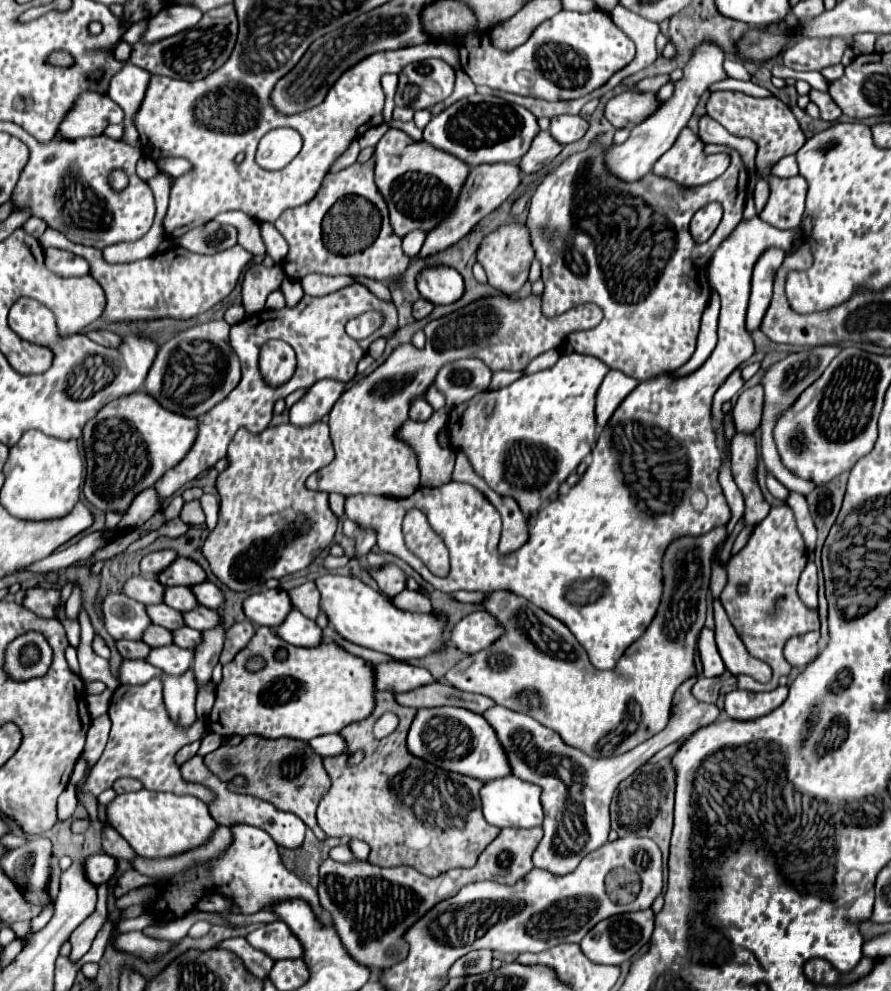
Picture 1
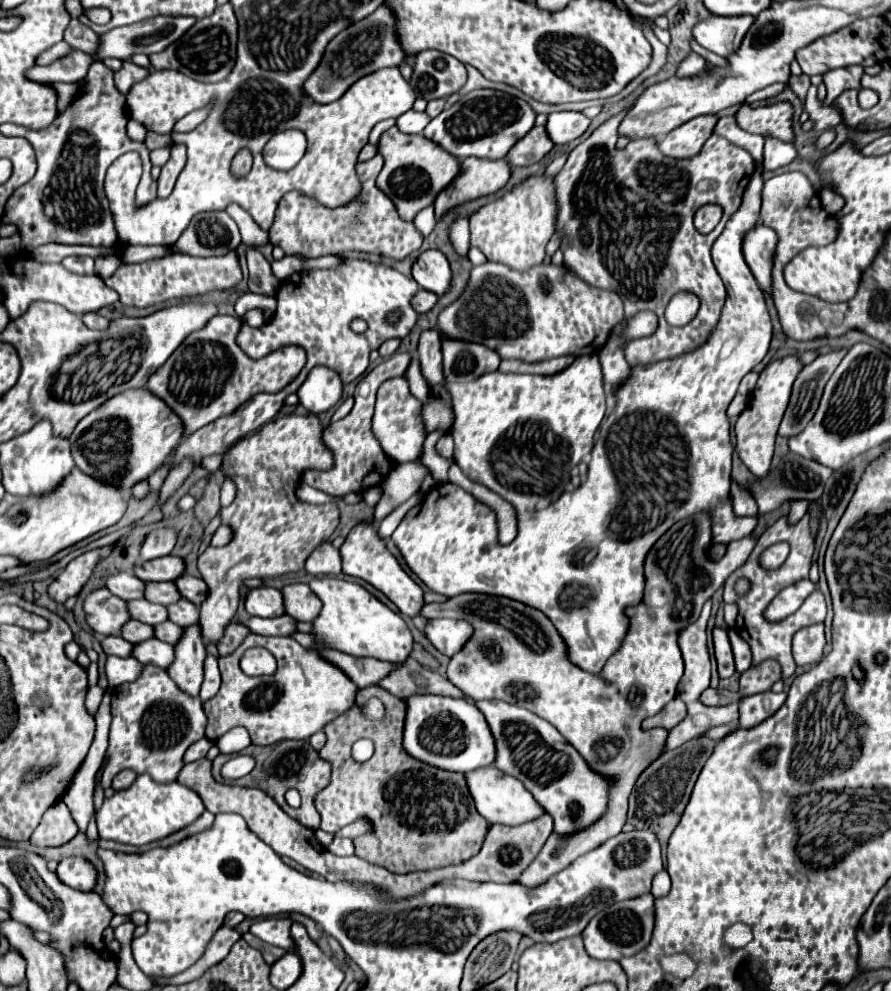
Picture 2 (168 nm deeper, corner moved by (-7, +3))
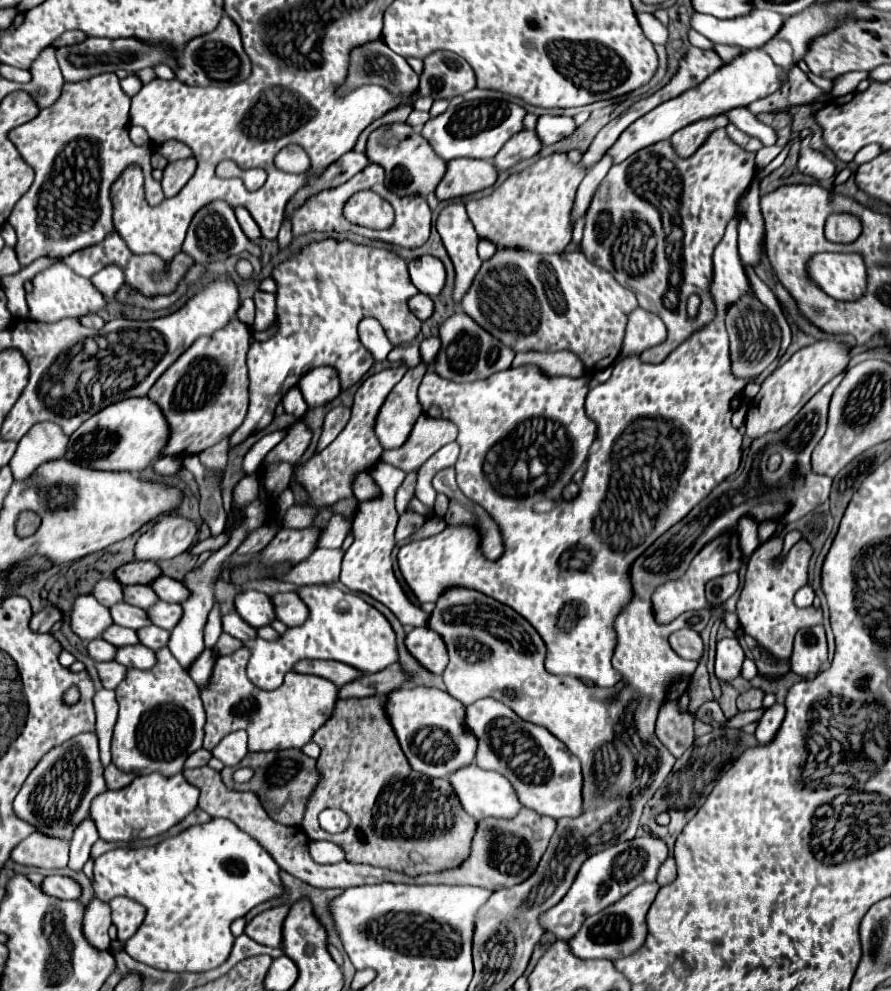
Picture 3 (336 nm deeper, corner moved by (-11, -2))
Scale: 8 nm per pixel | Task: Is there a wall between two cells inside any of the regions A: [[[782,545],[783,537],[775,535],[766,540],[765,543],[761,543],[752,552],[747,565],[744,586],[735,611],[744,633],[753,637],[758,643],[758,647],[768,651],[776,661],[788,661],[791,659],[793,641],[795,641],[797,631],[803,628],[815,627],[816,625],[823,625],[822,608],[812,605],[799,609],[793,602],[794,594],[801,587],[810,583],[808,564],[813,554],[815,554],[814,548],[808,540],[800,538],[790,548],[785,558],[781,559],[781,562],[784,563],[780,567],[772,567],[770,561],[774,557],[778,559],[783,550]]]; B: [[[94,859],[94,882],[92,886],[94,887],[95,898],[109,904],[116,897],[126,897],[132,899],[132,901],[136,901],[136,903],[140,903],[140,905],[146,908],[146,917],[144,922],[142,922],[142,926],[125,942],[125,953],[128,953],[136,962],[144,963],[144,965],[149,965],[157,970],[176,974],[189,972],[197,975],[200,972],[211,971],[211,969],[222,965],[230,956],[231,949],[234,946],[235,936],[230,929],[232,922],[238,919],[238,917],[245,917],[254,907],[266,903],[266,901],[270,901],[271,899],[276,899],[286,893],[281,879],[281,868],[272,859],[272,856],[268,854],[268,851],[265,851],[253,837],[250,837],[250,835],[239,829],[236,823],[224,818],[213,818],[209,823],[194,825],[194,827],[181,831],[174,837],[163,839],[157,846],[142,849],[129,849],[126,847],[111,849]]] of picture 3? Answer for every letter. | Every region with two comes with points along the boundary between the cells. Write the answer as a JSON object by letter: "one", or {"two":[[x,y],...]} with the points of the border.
{"A":"one","B":"one"}

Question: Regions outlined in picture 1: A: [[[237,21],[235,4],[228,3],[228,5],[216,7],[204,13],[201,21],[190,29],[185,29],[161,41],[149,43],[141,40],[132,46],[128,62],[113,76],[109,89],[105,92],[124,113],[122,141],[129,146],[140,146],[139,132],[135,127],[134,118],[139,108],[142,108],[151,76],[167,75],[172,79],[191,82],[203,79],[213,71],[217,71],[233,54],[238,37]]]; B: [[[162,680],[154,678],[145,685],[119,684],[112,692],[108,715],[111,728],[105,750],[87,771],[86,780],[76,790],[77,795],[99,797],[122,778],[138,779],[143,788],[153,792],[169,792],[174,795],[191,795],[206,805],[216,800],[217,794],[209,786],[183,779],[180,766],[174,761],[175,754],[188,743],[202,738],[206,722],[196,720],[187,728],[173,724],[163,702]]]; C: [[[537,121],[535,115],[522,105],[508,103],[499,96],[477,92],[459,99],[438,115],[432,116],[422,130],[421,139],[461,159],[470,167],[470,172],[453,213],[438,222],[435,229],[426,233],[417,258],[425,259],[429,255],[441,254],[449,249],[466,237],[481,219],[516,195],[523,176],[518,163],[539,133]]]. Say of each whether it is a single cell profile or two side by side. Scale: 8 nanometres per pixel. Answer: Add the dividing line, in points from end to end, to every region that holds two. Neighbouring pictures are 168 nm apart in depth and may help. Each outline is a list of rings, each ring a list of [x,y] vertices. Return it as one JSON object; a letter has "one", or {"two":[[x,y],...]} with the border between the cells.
{"A":{"two":[[128,62],[130,61],[143,68],[152,75]]},"B":"one","C":{"two":[[517,164],[513,162],[481,163],[470,168]]}}

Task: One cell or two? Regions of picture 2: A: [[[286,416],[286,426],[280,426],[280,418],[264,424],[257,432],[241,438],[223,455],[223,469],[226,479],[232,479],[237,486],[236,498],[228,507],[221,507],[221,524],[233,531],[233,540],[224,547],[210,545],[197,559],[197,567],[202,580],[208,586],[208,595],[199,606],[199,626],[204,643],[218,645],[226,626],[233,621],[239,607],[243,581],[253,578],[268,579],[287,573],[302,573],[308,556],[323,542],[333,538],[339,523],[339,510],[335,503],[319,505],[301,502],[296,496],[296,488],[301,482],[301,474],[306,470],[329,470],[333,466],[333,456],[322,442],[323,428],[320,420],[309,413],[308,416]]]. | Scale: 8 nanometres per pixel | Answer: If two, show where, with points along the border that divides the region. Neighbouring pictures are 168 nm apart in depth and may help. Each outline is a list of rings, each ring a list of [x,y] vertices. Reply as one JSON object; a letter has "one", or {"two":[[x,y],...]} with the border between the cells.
{"A":"one"}

